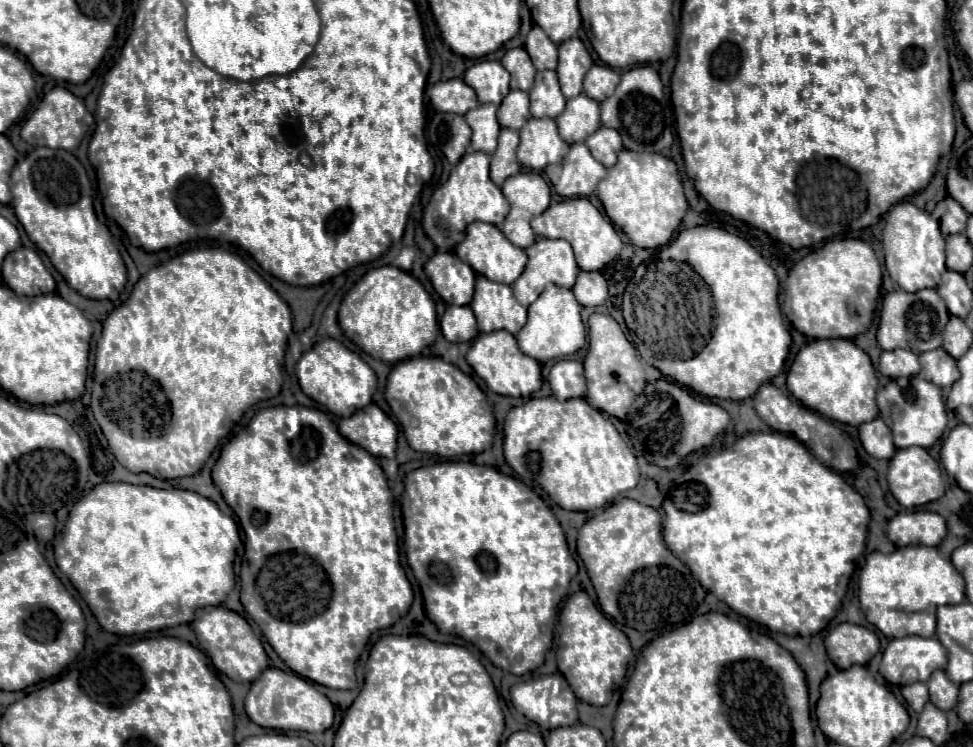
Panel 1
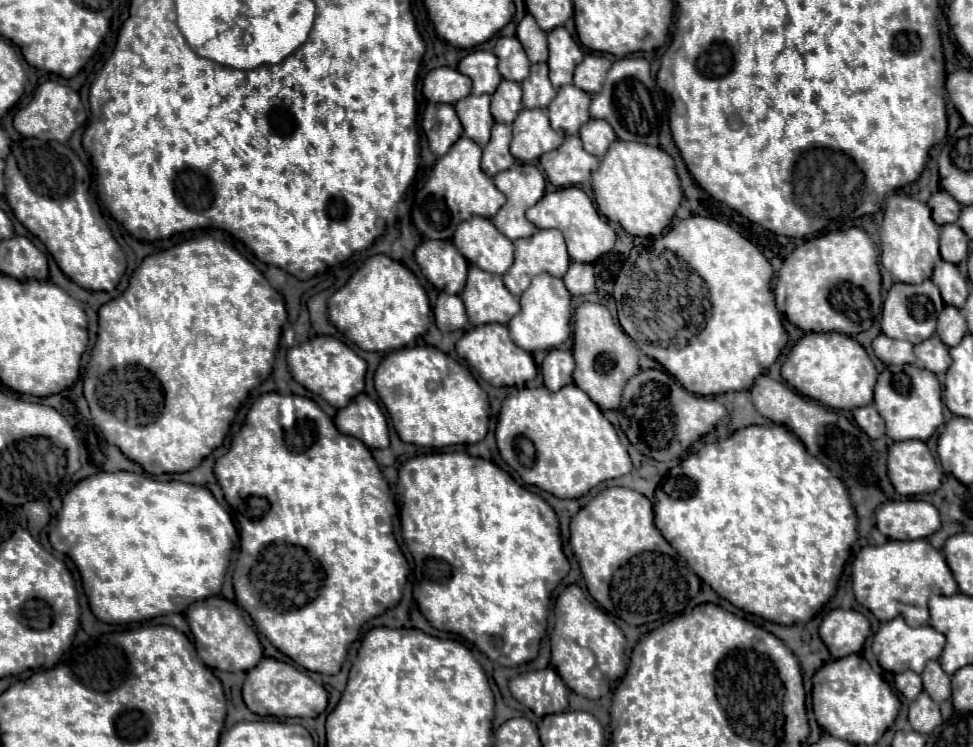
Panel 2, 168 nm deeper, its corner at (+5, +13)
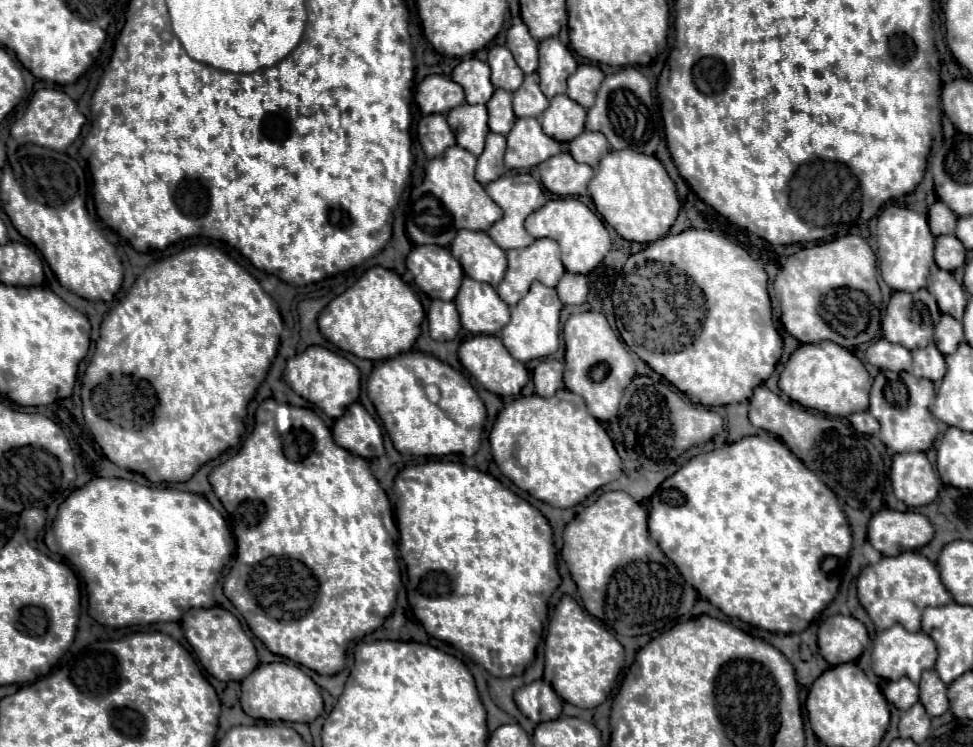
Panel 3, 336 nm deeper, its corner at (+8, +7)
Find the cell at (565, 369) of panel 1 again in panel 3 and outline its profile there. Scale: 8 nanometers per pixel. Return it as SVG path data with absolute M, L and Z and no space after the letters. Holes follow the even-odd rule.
M541 361L533 369L533 383L535 393L541 397L551 397L563 387L563 363L561 361Z

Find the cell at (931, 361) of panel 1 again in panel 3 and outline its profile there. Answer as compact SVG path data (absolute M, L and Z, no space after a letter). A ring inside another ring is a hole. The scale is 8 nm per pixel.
M927 345L923 349L913 349L913 375L915 377L925 377L933 383L939 383L947 371L945 367L945 357L935 349L935 345Z

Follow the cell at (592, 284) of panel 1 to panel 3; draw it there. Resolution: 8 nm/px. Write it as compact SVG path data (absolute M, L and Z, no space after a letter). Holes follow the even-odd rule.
M565 273L555 289L557 289L563 305L581 305L581 303L585 303L587 293L589 293L587 277L573 275L573 273Z

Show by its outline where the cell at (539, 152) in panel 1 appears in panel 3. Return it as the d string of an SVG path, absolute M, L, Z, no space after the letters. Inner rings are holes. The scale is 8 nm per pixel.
M525 117L517 119L509 131L503 161L507 169L531 169L555 153L561 153L561 143L547 137L535 117Z

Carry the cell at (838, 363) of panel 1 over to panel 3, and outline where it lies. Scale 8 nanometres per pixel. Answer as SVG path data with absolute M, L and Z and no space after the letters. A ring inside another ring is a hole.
M833 341L801 345L789 357L779 377L779 389L791 401L833 417L847 417L857 411L867 411L871 383L873 379L867 373L865 365L849 349L843 349Z

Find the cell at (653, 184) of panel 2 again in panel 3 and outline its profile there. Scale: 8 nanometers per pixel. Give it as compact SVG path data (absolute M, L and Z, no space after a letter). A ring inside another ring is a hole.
M633 149L609 151L597 165L595 177L589 181L589 193L601 217L627 241L653 243L667 235L679 213L675 183L665 167L653 155L643 155Z

